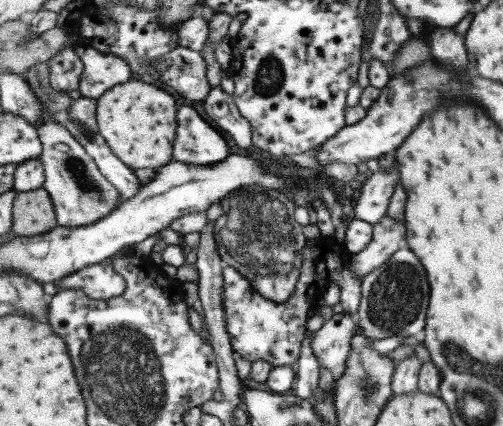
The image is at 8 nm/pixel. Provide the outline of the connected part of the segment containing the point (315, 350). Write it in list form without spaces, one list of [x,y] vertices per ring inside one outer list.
[[[342,312],[334,314],[314,333],[307,347],[322,368],[326,367],[336,376],[346,366],[357,326],[357,316]]]

